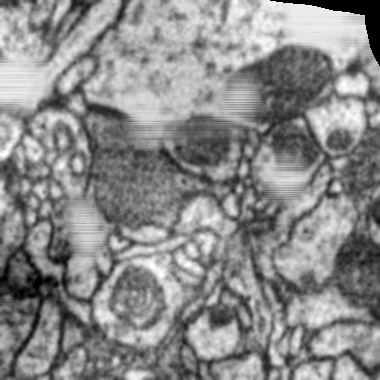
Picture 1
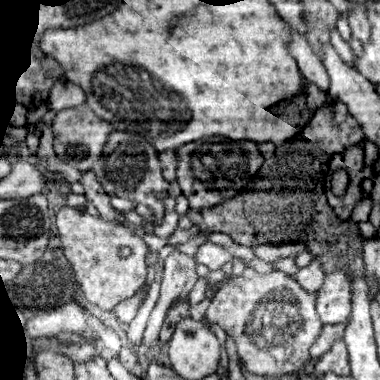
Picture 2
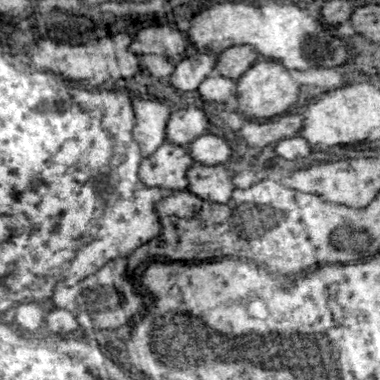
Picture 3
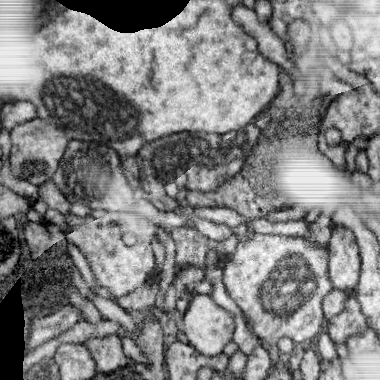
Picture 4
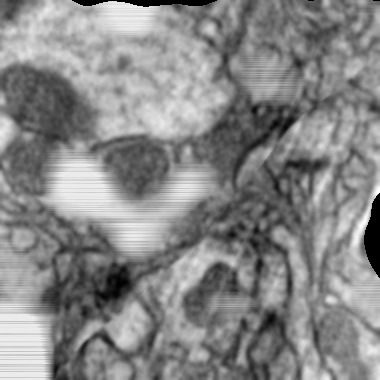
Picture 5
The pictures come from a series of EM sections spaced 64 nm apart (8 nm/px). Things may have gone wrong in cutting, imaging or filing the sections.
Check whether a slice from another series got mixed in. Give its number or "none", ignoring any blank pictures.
3

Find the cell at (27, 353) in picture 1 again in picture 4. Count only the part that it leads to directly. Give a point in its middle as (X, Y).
(372, 292)

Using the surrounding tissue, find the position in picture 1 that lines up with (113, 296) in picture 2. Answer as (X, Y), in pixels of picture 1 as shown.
(302, 281)

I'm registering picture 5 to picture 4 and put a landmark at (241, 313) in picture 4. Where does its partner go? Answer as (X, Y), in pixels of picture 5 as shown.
(163, 318)

